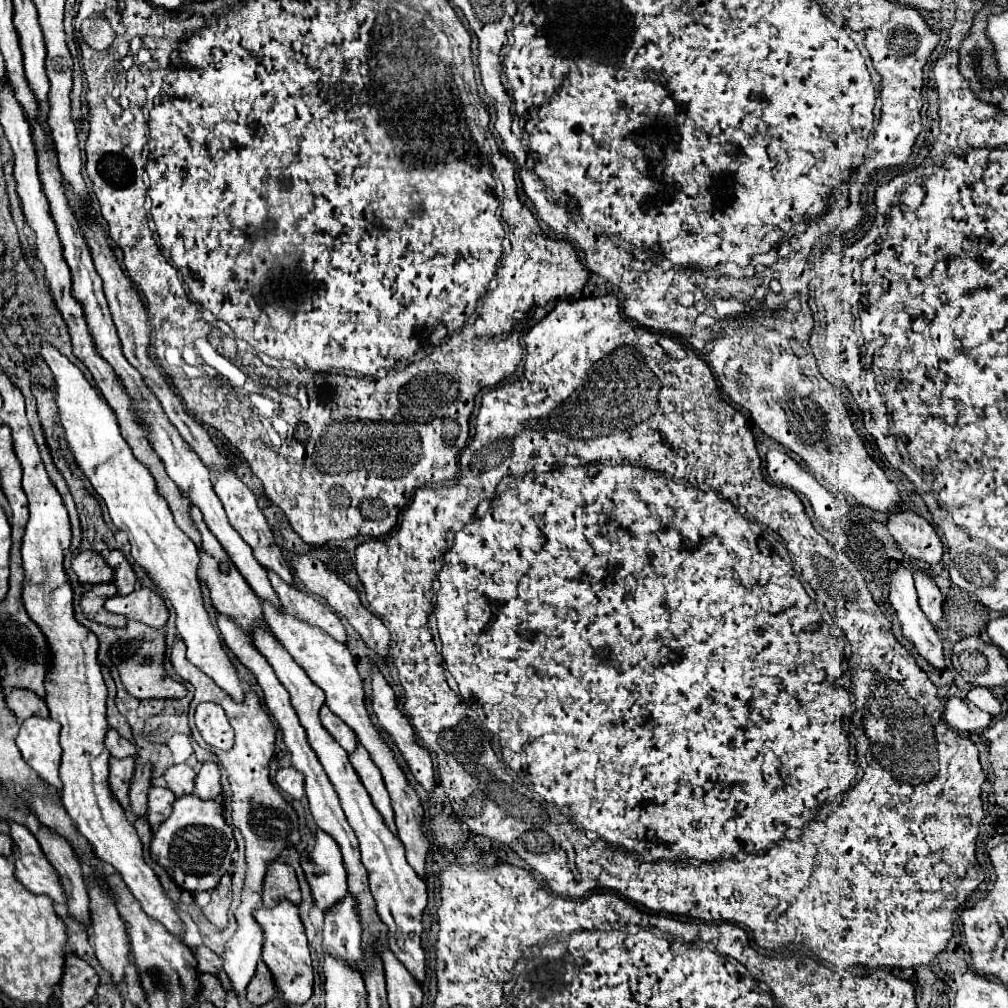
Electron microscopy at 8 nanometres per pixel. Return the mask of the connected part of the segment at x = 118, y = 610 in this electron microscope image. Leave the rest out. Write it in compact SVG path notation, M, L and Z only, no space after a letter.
M136 588L128 596L112 596L106 600L104 608L108 612L124 616L126 620L136 620L156 630L164 628L168 620L168 610L164 606L164 600L148 588Z

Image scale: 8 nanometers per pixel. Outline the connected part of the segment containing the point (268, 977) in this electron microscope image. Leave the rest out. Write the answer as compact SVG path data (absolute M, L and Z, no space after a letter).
M260 962L256 968L256 976L252 978L252 982L246 988L246 1000L254 1006L262 1006L272 998L272 994L274 994L272 974L264 966L264 962Z

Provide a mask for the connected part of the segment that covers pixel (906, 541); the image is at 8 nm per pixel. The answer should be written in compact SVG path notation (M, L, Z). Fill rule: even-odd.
M896 512L888 520L888 530L908 558L936 566L942 560L944 546L928 520L914 512Z

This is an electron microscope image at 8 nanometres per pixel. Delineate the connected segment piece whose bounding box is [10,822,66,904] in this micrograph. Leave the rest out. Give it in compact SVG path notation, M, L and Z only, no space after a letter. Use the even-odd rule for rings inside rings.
M10 822L10 836L14 840L14 864L16 878L34 894L50 896L56 904L66 904L64 886L56 876L56 870L40 850L32 832L16 822Z

